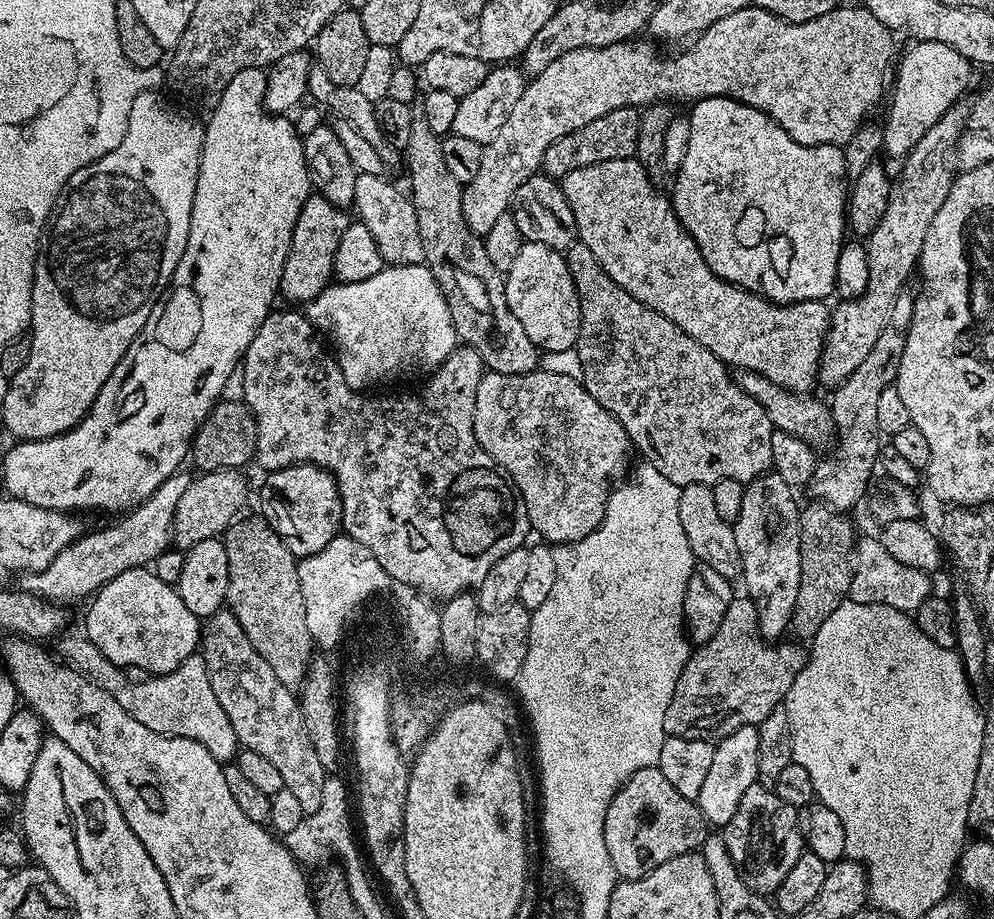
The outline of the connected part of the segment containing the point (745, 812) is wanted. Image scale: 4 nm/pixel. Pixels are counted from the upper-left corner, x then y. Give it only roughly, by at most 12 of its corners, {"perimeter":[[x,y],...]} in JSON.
{"perimeter":[[759,782],[722,835],[742,882],[776,893],[806,850],[797,809]]}

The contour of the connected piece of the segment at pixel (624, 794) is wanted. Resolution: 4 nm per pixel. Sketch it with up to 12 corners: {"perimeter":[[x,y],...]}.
{"perimeter":[[659,767],[606,810],[620,880],[697,851],[706,821]]}

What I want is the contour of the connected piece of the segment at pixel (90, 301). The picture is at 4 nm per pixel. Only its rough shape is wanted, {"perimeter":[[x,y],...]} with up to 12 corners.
{"perimeter":[[138,94],[44,223],[3,427],[68,432],[186,250],[204,129]]}

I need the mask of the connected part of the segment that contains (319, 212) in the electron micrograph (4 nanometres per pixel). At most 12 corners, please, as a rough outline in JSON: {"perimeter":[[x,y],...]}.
{"perimeter":[[309,195],[279,295],[307,306],[333,283],[345,209]]}

